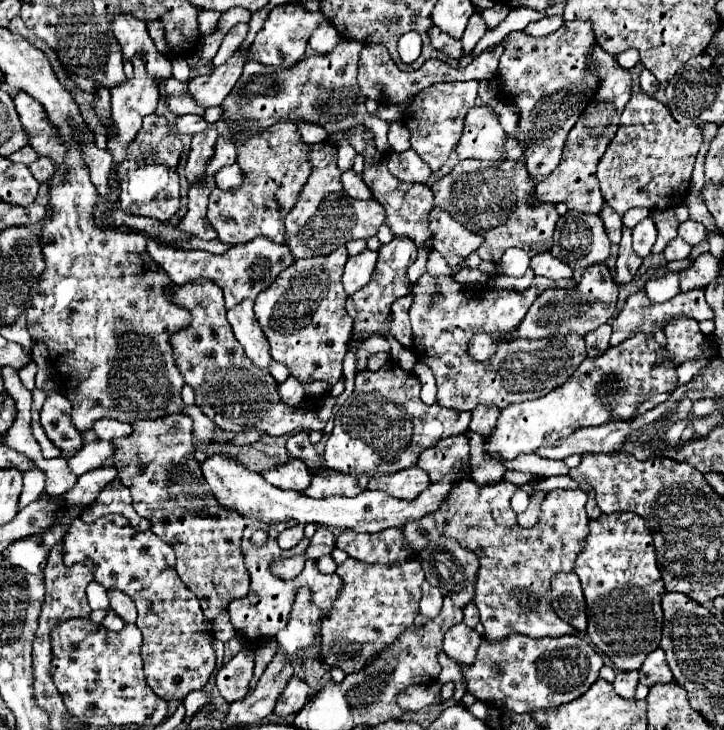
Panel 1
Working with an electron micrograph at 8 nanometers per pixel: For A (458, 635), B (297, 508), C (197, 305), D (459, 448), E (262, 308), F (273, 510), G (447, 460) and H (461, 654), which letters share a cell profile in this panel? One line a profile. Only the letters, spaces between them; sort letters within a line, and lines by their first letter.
A H
B F
C
D G
E

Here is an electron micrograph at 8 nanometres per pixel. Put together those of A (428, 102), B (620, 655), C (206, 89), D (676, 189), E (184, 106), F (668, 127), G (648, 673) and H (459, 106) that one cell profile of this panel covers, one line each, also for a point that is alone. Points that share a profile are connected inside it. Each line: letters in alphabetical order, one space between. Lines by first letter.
A H
B
C
D F
E
G

